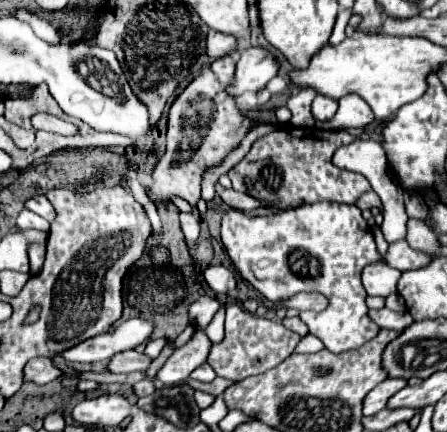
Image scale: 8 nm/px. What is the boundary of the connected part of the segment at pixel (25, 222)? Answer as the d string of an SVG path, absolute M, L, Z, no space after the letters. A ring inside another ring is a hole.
M22 210L20 216L18 216L18 228L26 230L26 228L34 228L34 230L42 230L42 232L48 232L48 220L44 220L42 216L34 214L32 210Z

